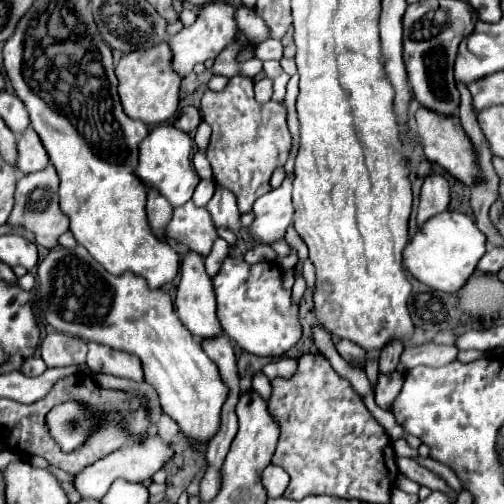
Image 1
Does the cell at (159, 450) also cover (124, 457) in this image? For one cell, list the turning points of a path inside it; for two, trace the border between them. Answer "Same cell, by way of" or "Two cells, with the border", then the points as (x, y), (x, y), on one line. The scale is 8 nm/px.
Same cell, by way of (141, 455)

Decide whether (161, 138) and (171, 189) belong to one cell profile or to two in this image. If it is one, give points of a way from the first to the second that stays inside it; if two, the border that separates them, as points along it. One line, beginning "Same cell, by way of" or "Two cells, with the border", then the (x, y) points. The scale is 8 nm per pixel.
Same cell, by way of (172, 161)

